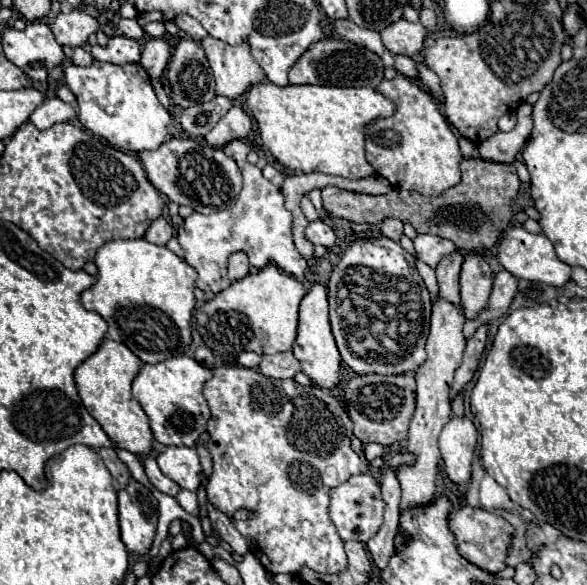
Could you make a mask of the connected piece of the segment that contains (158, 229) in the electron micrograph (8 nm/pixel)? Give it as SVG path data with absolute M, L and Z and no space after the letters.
M158 217L156 221L152 221L148 231L144 233L144 239L154 245L166 245L170 237L174 237L174 227L164 217Z

